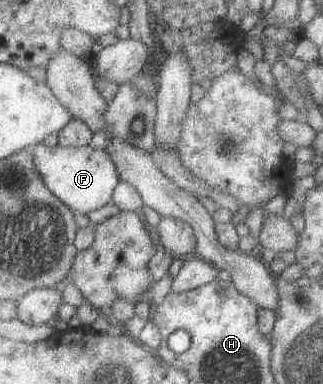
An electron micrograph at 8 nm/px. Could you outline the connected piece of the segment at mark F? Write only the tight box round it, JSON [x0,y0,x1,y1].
[35,142,123,214]

